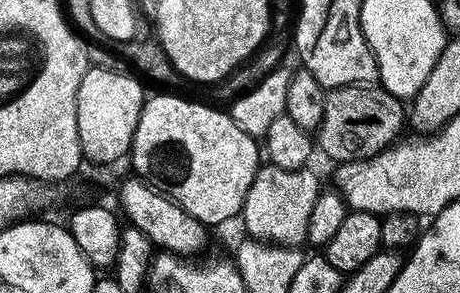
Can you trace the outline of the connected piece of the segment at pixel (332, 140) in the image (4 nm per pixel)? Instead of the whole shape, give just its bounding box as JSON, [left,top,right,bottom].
[316,85,404,163]

